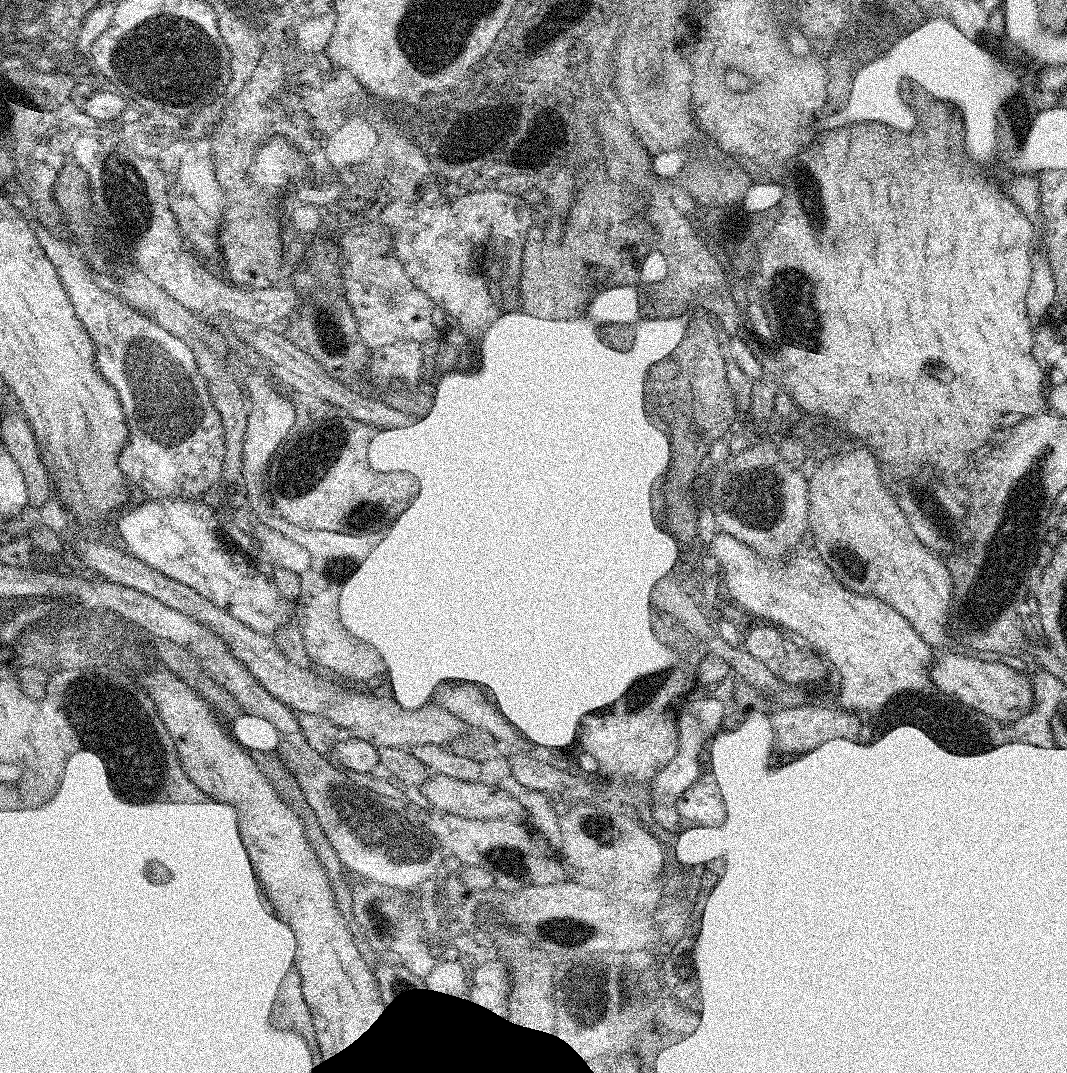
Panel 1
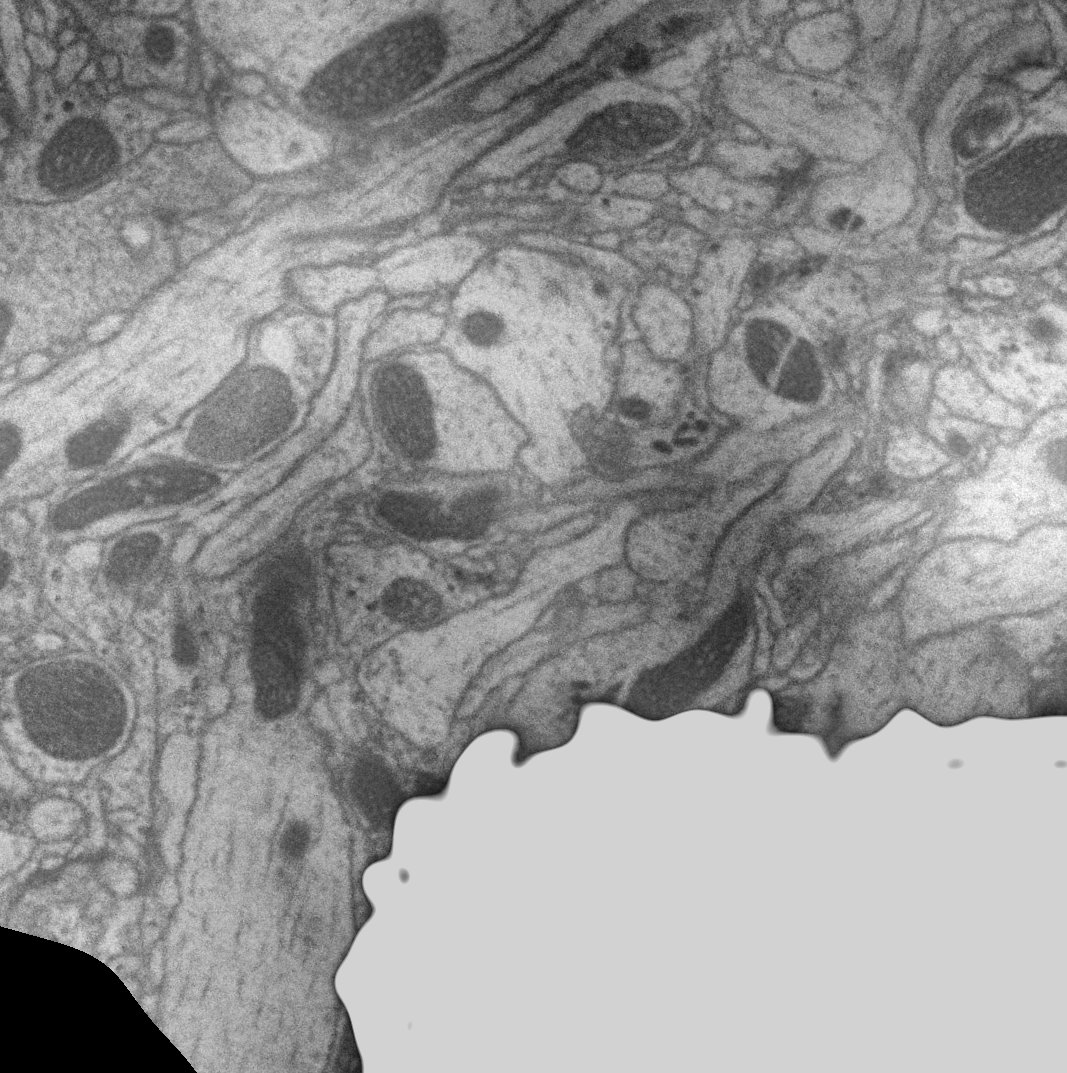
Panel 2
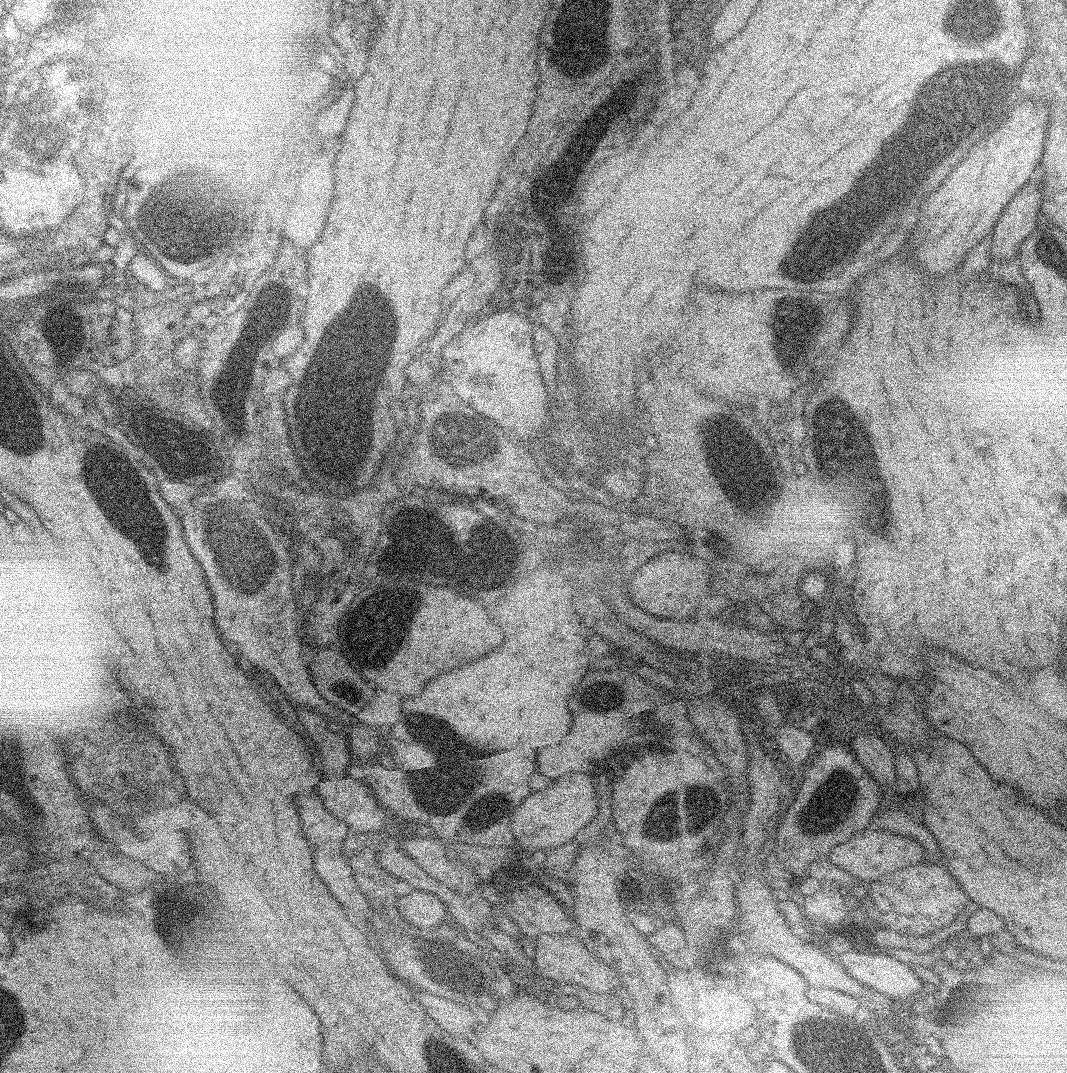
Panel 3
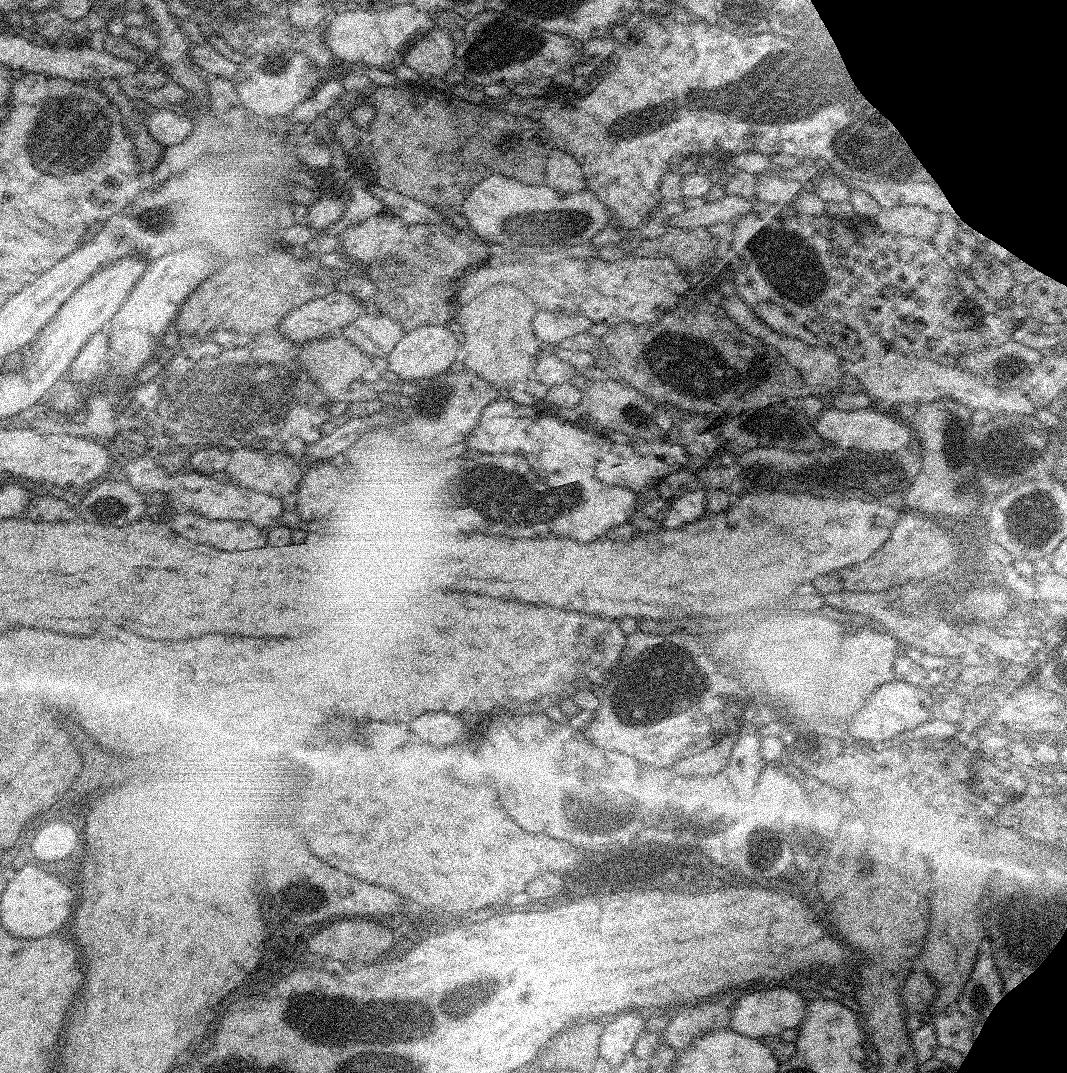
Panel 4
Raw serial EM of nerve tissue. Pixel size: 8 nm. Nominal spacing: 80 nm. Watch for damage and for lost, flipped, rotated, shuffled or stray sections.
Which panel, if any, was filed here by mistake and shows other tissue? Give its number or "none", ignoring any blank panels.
4

